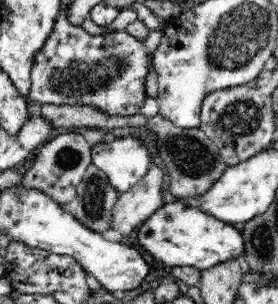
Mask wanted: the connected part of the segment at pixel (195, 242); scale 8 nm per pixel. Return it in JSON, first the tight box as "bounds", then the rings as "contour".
{"bounds":[130,198,244,271],"contour":[[[176,198],[164,203],[150,218],[137,227],[130,240],[136,248],[148,253],[160,266],[195,266],[200,271],[226,262],[230,258],[244,255],[243,235],[229,223],[190,206],[185,200]]]}

